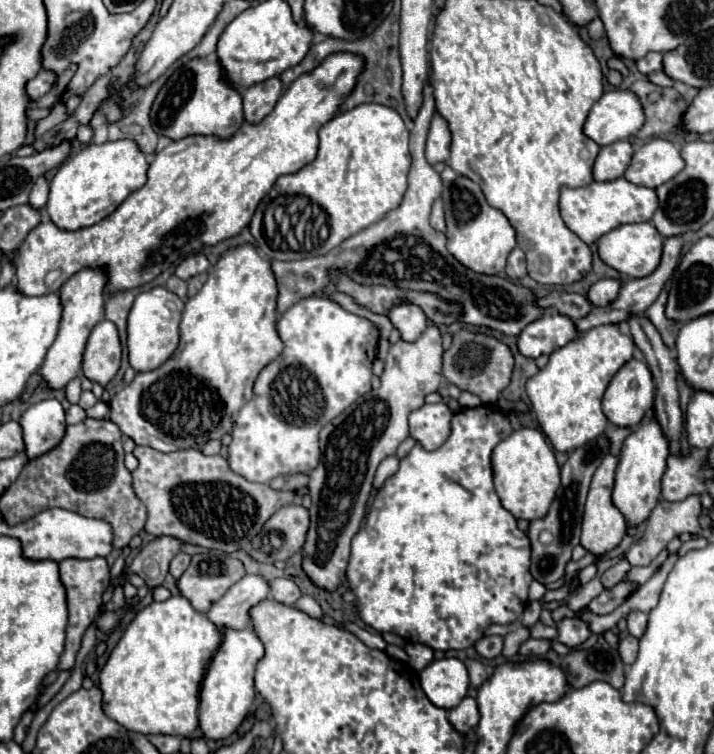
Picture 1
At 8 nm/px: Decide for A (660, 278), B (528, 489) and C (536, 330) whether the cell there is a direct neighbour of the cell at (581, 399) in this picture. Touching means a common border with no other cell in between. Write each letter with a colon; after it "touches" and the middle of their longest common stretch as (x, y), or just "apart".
A: touches (598, 325)
B: touches (549, 443)
C: touches (563, 345)

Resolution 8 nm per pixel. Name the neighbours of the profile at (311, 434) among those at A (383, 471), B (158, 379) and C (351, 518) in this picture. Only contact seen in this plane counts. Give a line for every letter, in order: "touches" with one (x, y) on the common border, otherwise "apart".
A: apart
B: touches (259, 372)
C: touches (327, 423)

